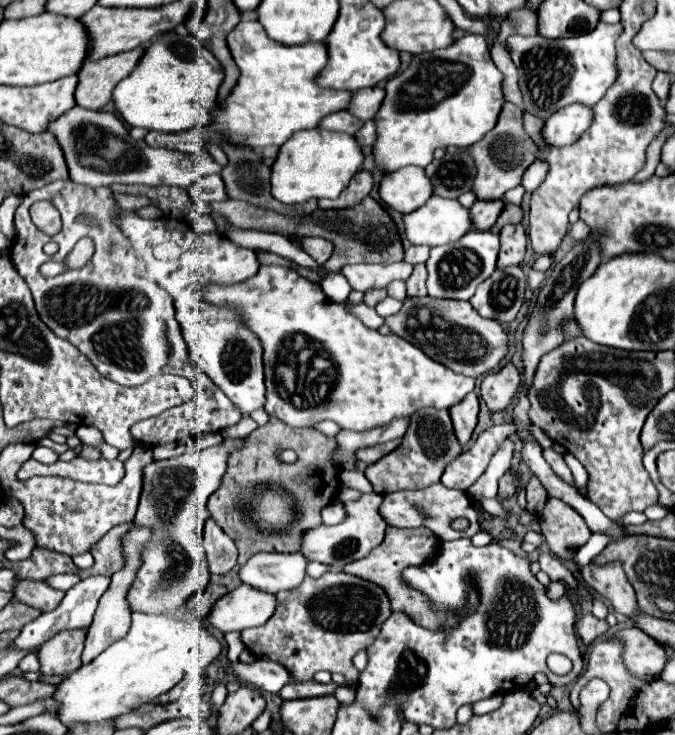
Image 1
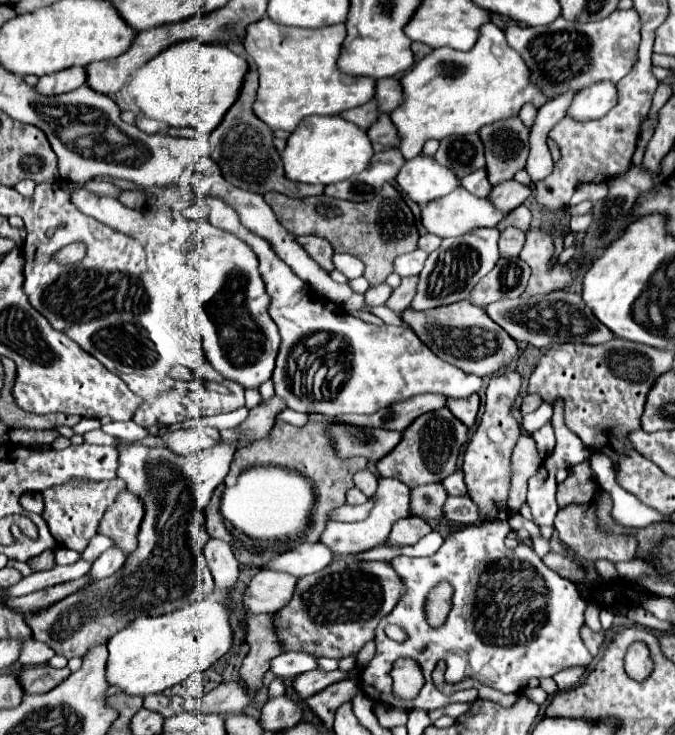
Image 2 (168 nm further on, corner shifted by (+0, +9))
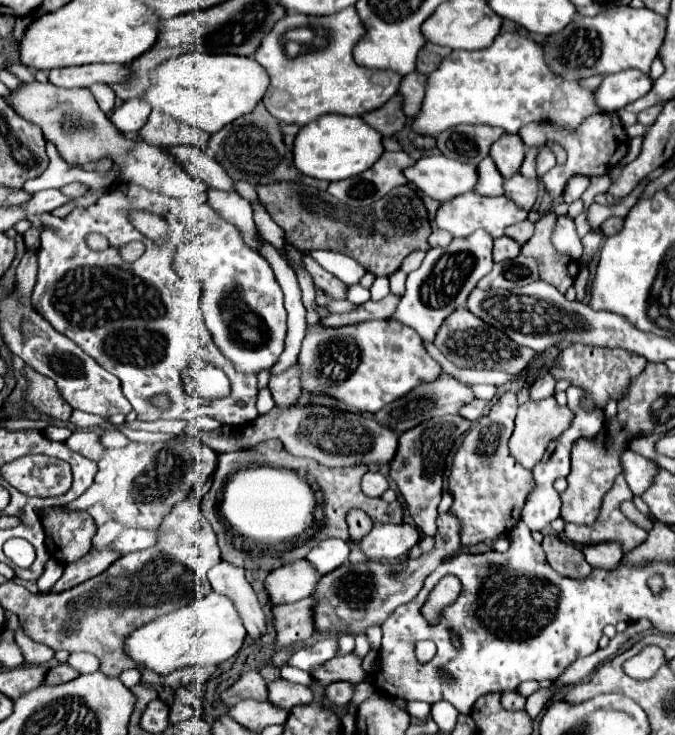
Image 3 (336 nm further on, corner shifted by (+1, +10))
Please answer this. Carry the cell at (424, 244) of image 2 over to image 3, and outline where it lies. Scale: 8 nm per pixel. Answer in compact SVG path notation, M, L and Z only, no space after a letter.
M434 228L434 232L430 234L430 246L448 246L452 242L452 234L448 234L446 230Z

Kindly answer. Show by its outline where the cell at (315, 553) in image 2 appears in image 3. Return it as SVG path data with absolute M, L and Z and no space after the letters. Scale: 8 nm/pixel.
M328 538L328 540L322 540L316 548L312 548L312 552L308 554L308 560L318 568L320 574L328 574L344 566L344 562L348 562L348 554L350 554L348 540Z

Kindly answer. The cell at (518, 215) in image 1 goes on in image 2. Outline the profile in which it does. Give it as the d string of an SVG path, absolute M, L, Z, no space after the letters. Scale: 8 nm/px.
M521 205L521 207L517 207L517 209L509 211L509 213L505 215L505 219L497 225L497 229L499 229L499 231L503 231L503 229L505 229L505 227L509 227L509 225L513 225L513 227L519 227L519 229L527 231L527 229L529 229L529 225L531 225L531 211L529 211L525 205Z

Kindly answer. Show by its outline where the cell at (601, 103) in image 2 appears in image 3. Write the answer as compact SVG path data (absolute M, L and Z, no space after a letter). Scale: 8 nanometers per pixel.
M624 70L618 74L608 74L602 84L596 88L596 102L606 112L614 112L644 94L652 88L652 78L640 70Z

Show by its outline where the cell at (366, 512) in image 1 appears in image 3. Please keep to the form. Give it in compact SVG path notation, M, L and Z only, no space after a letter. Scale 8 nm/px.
M374 524L360 548L372 560L396 560L420 540L420 532L410 524Z

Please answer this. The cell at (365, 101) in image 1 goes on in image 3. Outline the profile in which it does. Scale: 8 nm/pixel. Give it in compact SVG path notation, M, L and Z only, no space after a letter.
M412 72L412 74L404 76L400 94L404 96L404 112L410 120L416 118L416 114L420 112L420 106L424 100L424 90L426 90L426 74Z

